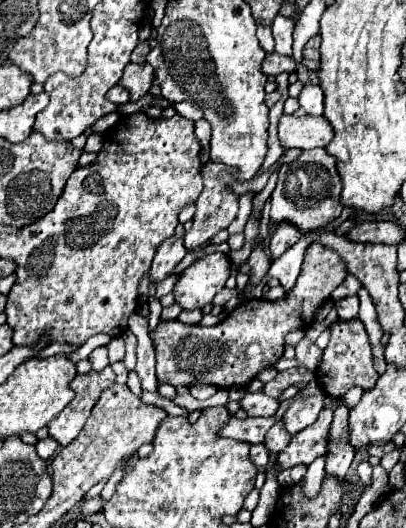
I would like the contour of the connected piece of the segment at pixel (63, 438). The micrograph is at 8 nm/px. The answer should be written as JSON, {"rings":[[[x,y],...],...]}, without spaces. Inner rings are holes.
{"rings":[[[106,366],[102,372],[88,372],[78,374],[70,386],[76,392],[72,402],[48,424],[50,438],[54,438],[60,446],[70,444],[78,430],[84,426],[84,422],[90,418],[90,410],[94,408],[94,402],[98,402],[98,394],[106,390],[106,386],[112,386],[116,380],[116,374],[110,366]]]}

